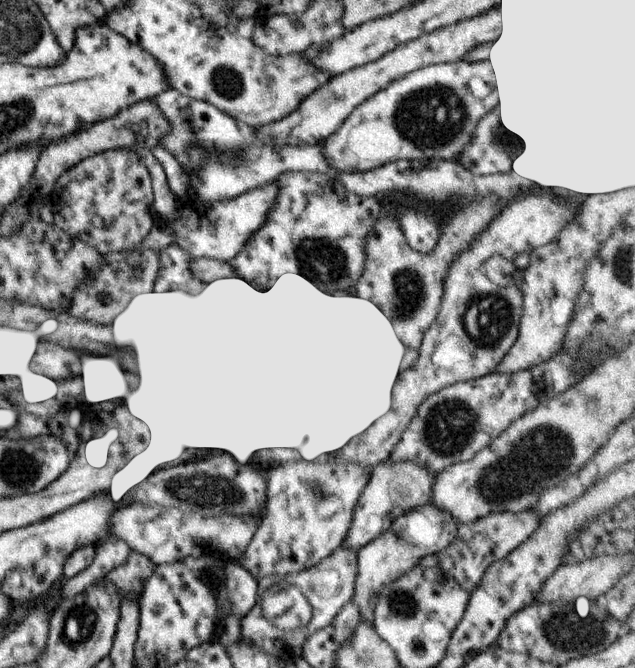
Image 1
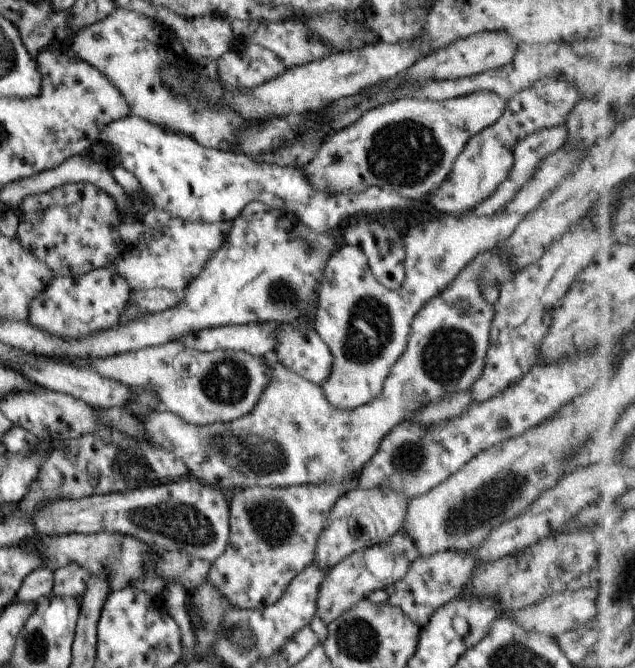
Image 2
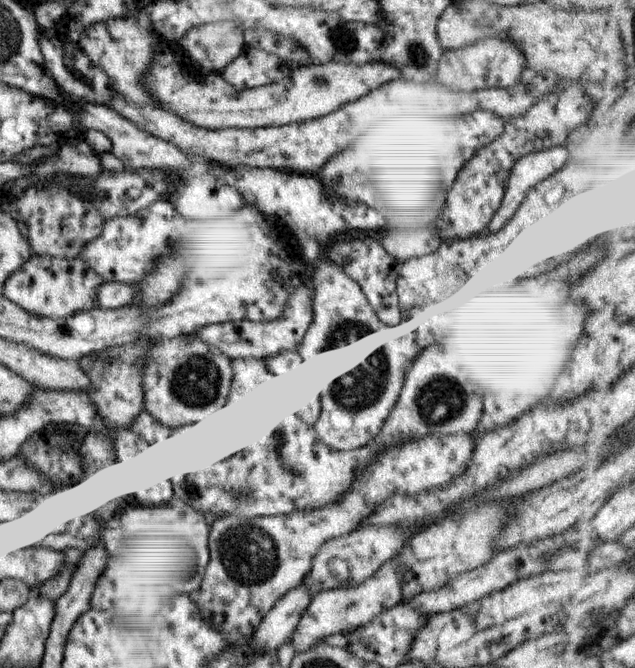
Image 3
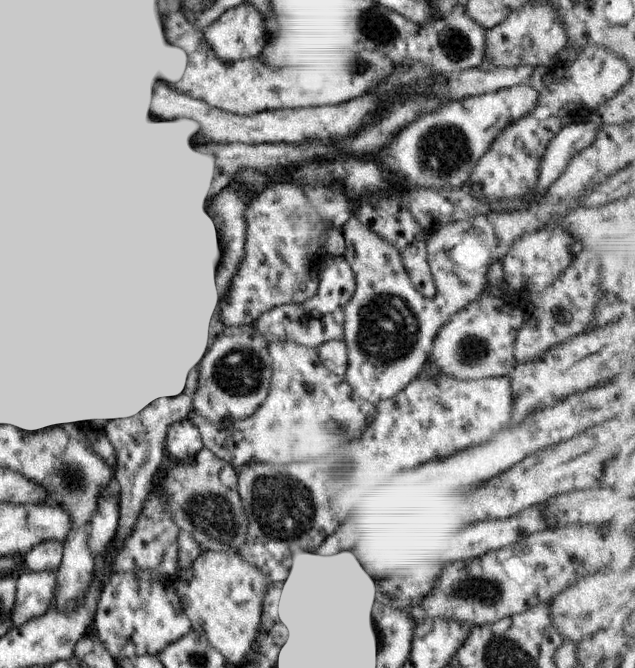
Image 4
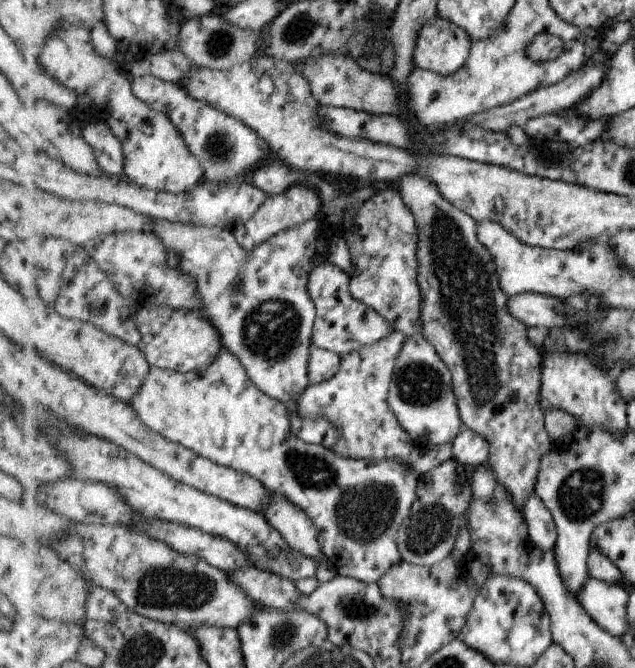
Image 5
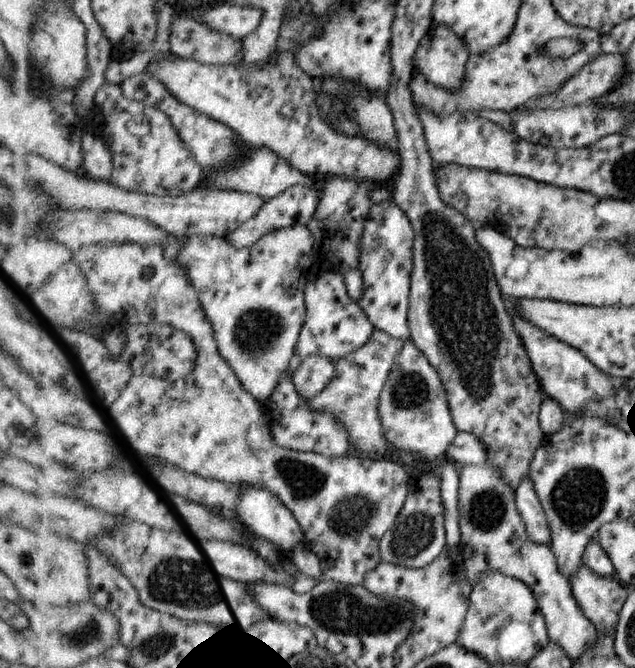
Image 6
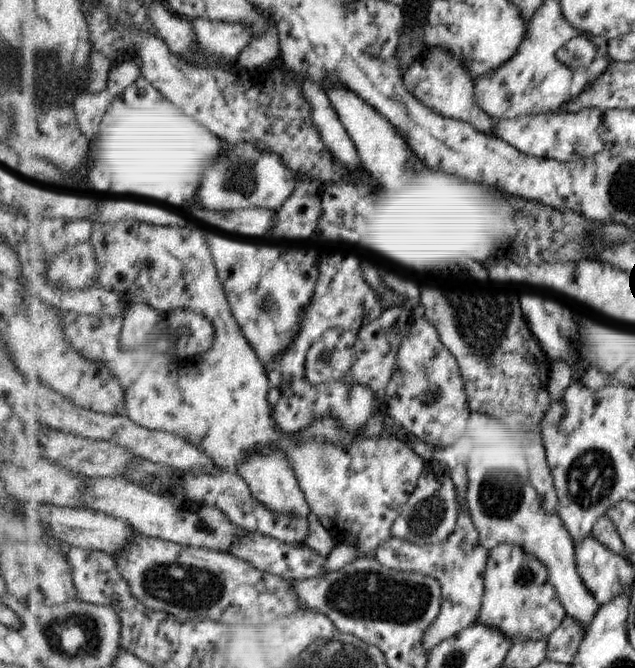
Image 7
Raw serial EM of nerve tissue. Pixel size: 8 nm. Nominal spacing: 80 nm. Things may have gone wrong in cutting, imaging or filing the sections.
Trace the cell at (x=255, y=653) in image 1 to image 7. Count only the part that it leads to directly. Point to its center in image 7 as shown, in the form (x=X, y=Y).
(x=468, y=660)

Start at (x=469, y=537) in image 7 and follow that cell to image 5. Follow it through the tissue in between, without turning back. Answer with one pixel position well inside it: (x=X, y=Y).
(x=440, y=595)

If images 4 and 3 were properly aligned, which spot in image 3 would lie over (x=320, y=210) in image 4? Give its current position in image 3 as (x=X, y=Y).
(x=285, y=231)

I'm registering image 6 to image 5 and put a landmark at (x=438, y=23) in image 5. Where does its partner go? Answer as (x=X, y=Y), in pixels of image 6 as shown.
(x=435, y=25)

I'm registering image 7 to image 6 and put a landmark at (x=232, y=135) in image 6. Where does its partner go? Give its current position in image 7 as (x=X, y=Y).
(x=234, y=148)

